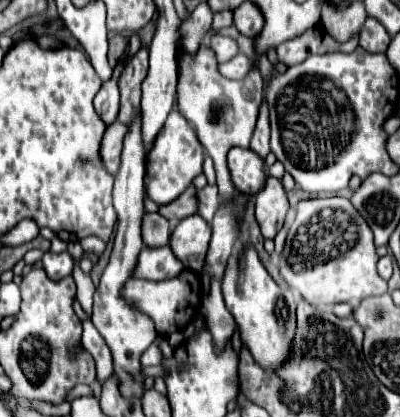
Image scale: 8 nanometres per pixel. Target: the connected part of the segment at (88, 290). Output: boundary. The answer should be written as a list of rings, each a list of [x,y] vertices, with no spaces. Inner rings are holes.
[[[78,265],[74,267],[72,277],[76,279],[76,285],[78,285],[78,301],[80,301],[82,309],[84,309],[88,315],[91,315],[92,297],[94,297],[94,283],[92,283],[92,279],[90,279],[88,275],[84,275],[84,273],[80,271]]]

